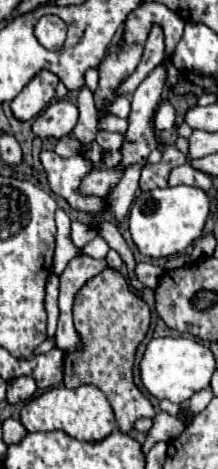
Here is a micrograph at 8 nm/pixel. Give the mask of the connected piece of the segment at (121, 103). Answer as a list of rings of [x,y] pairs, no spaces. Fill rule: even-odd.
[[[122,95],[122,97],[118,97],[116,101],[108,103],[108,111],[110,111],[112,115],[116,115],[116,117],[128,117],[128,115],[130,115],[130,97]]]

